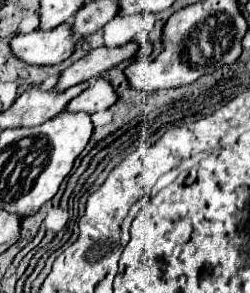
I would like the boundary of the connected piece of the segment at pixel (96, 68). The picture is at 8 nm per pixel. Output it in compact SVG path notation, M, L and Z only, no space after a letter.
M130 41L130 43L114 47L114 49L98 47L98 49L90 51L86 57L78 59L76 63L72 63L66 71L62 71L58 83L54 85L54 91L66 91L72 85L88 81L92 77L100 77L108 69L116 67L118 63L128 61L130 57L134 57L136 51L138 51L138 43L136 41Z

